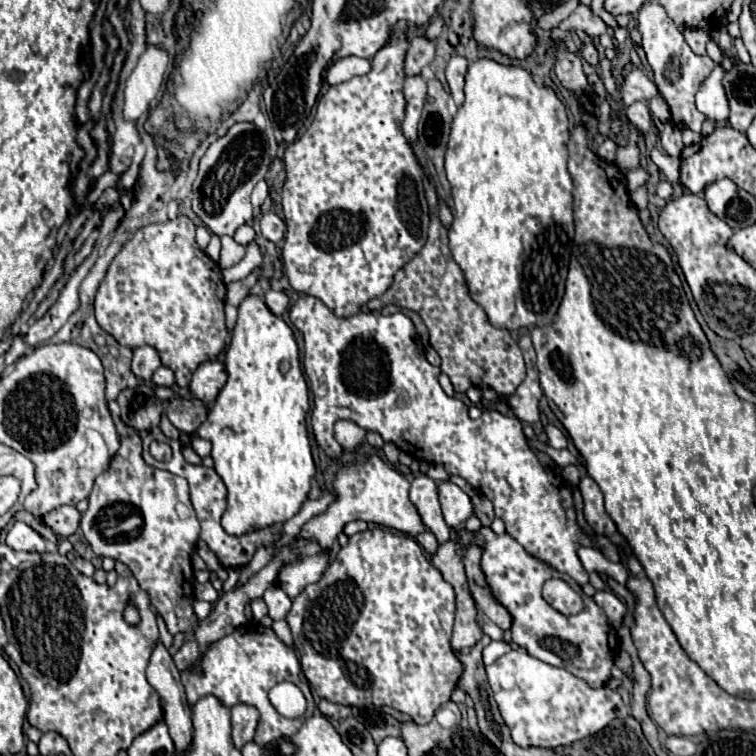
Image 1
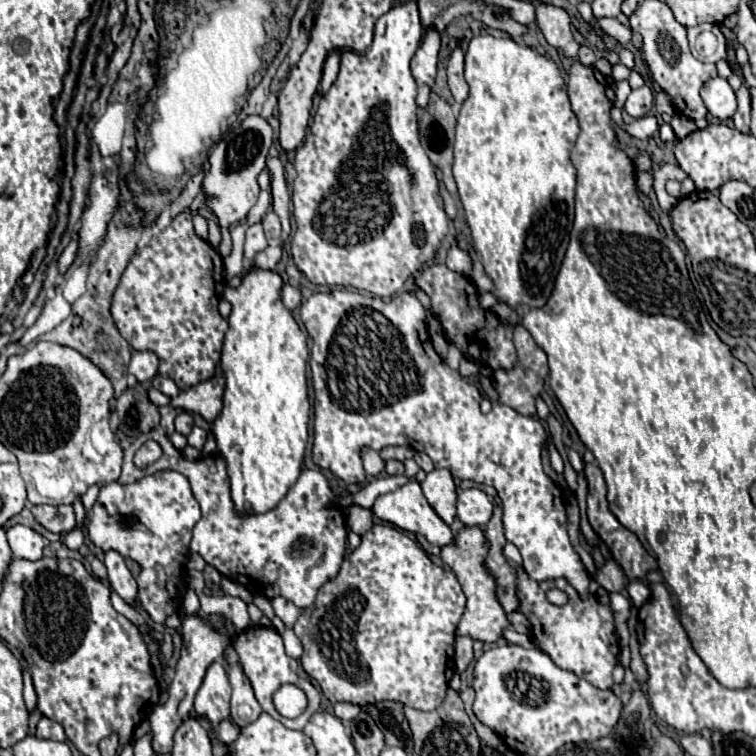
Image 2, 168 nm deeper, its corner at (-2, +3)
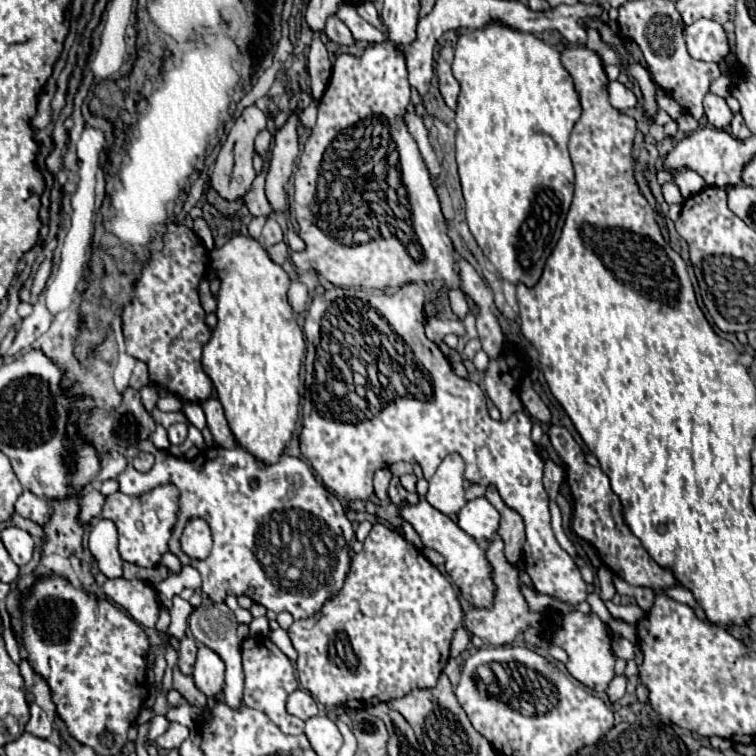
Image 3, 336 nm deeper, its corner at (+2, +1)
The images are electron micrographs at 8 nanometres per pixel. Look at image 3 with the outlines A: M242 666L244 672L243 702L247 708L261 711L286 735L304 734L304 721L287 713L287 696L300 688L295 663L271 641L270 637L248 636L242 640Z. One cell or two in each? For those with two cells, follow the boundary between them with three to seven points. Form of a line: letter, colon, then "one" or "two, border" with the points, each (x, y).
A: one

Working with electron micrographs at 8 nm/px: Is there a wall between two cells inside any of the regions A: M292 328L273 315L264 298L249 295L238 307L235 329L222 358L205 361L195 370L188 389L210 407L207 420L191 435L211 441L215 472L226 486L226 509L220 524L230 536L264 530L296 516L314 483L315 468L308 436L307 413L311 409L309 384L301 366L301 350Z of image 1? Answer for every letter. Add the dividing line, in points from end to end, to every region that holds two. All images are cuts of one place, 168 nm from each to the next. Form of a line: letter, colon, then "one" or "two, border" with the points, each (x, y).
A: two, border (222, 357), (227, 375), (226, 382), (209, 406)

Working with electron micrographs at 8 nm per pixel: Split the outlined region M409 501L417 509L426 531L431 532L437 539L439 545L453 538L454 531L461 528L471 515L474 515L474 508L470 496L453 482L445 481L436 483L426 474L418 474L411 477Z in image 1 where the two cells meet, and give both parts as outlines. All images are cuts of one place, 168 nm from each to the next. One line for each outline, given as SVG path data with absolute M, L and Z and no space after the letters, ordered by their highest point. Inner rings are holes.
M426 474L411 477L409 501L417 509L426 531L431 532L439 545L453 538L454 531L445 522L438 499L438 483Z
M445 481L438 483L438 499L443 518L453 531L464 525L471 515L474 515L474 508L470 496L453 482Z

